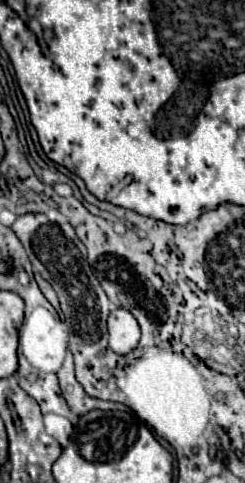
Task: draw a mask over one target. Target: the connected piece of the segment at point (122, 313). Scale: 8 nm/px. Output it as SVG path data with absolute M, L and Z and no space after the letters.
M122 307L112 309L108 315L108 335L110 335L108 339L110 349L120 355L126 355L136 347L140 339L138 321L128 309L122 309Z

